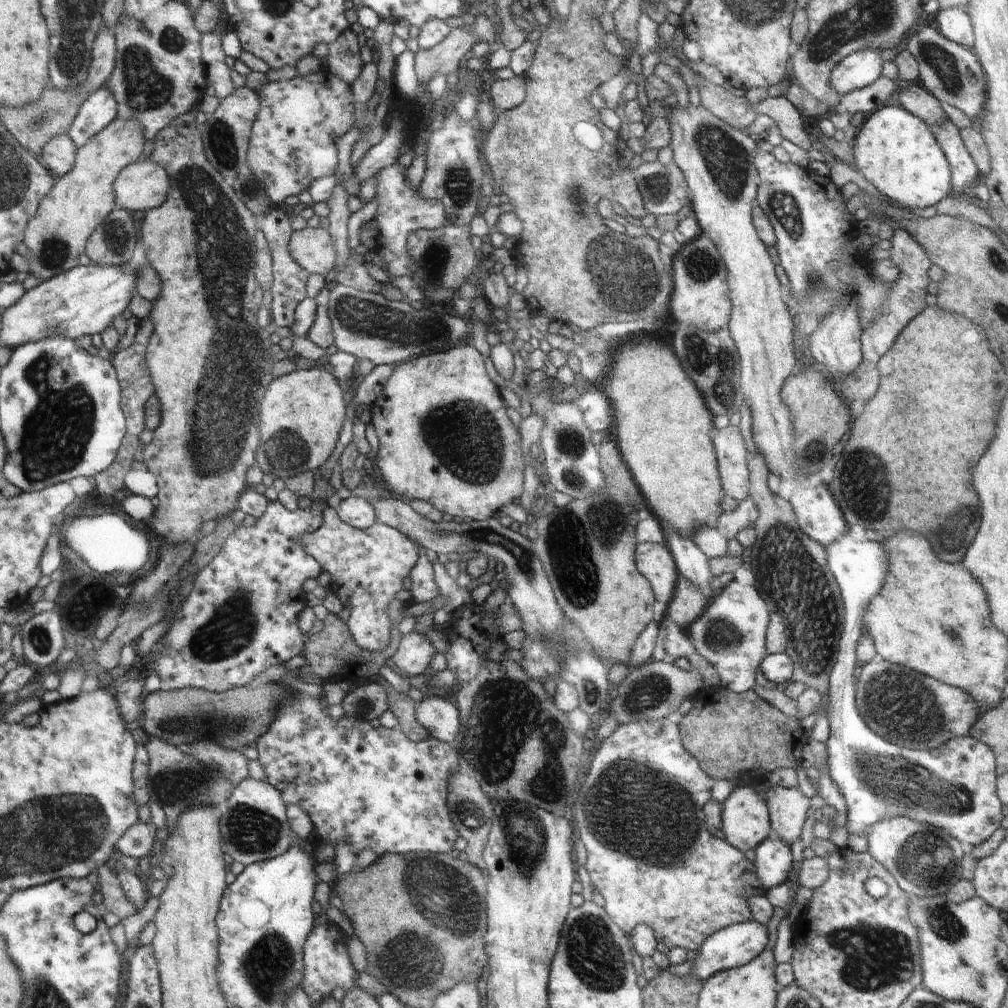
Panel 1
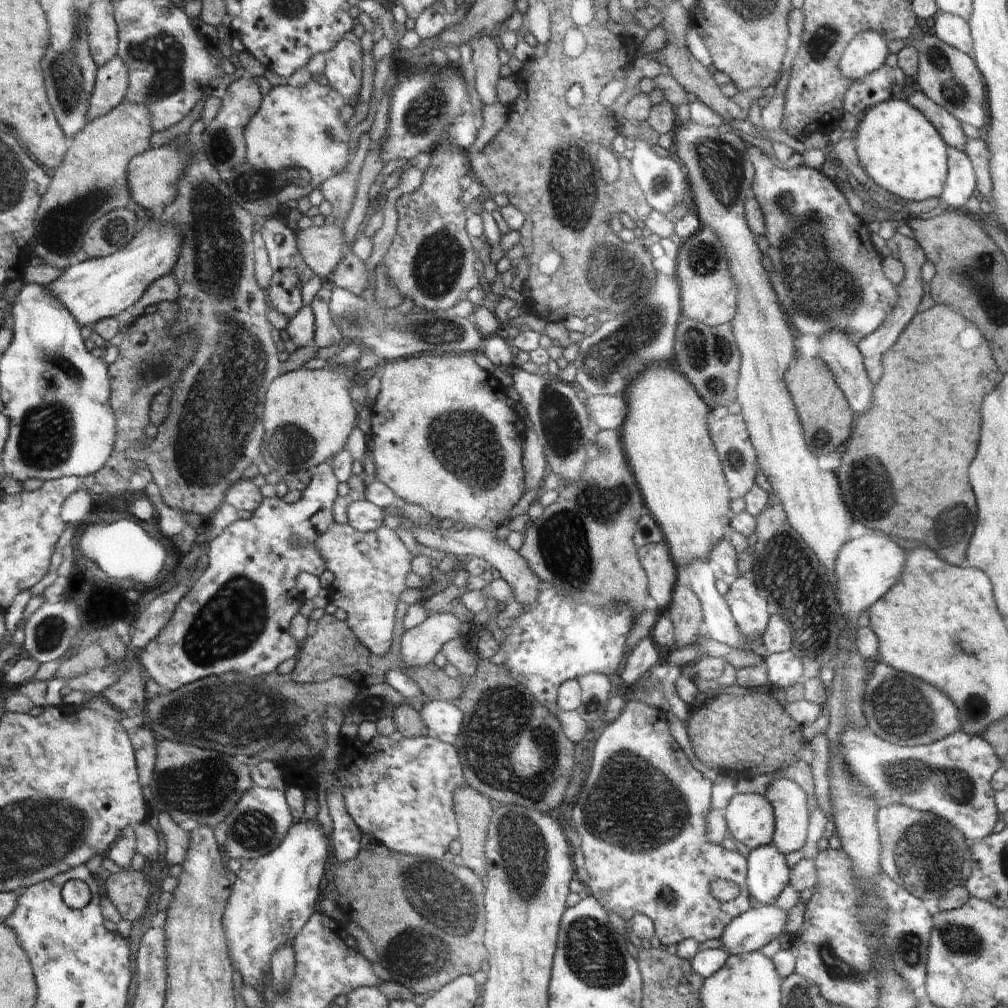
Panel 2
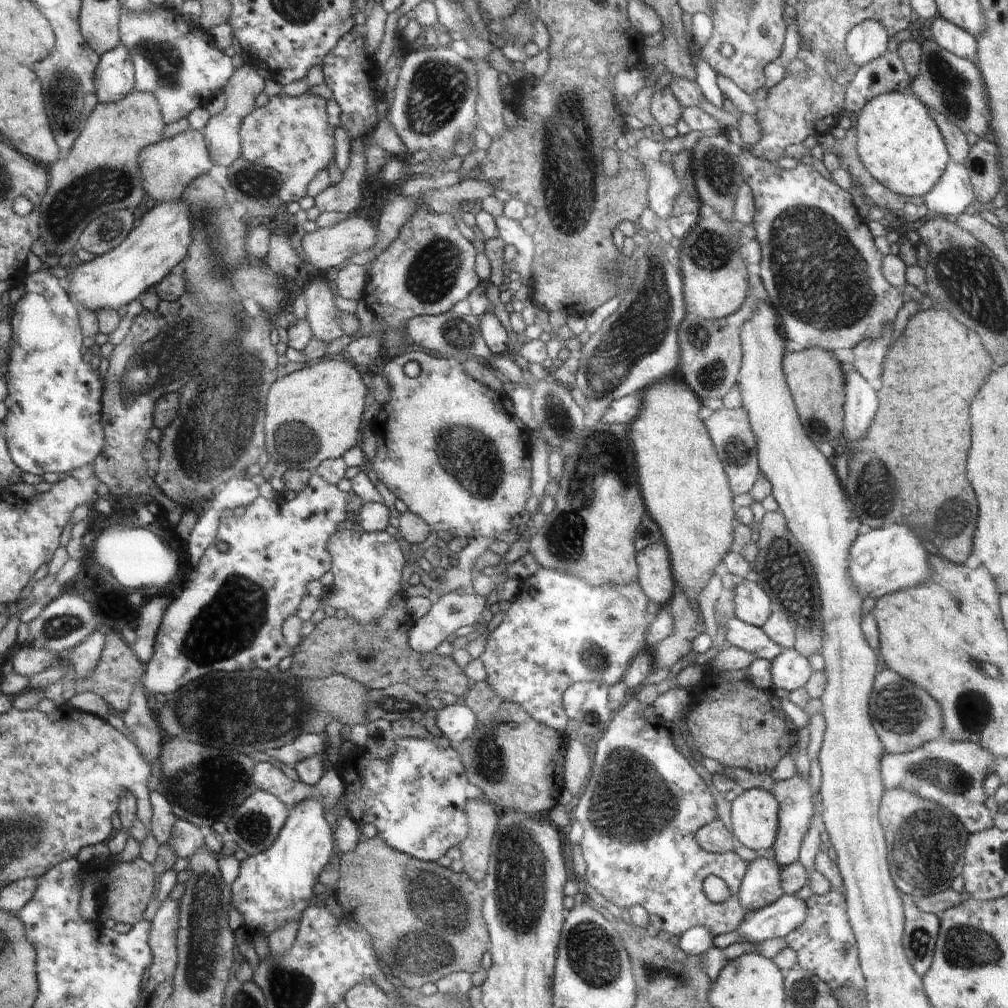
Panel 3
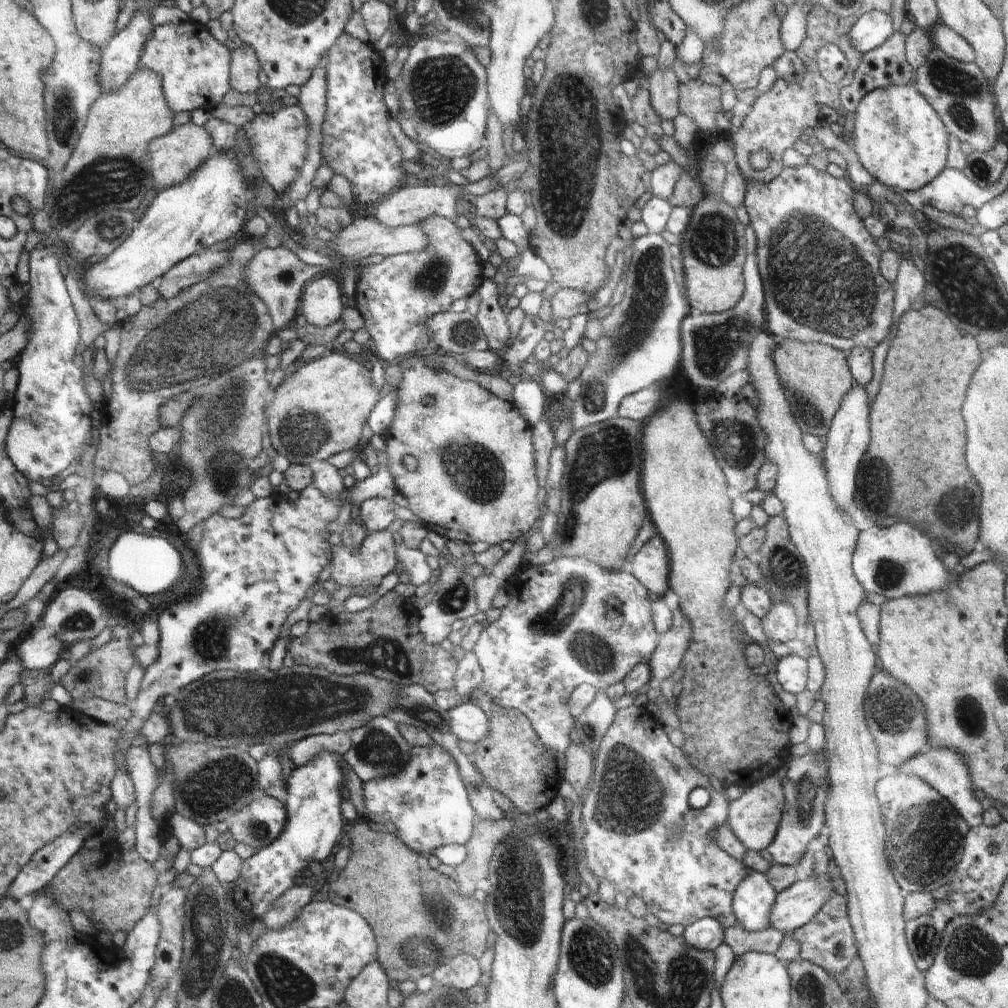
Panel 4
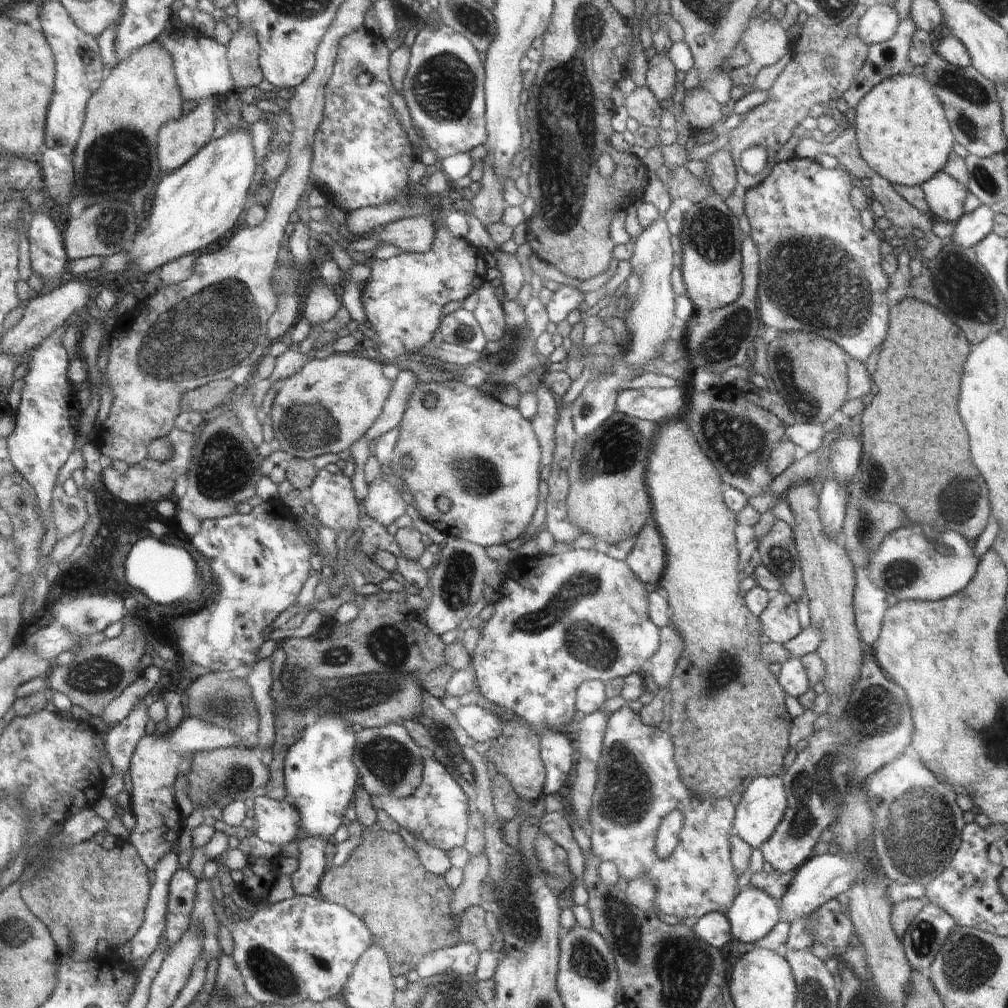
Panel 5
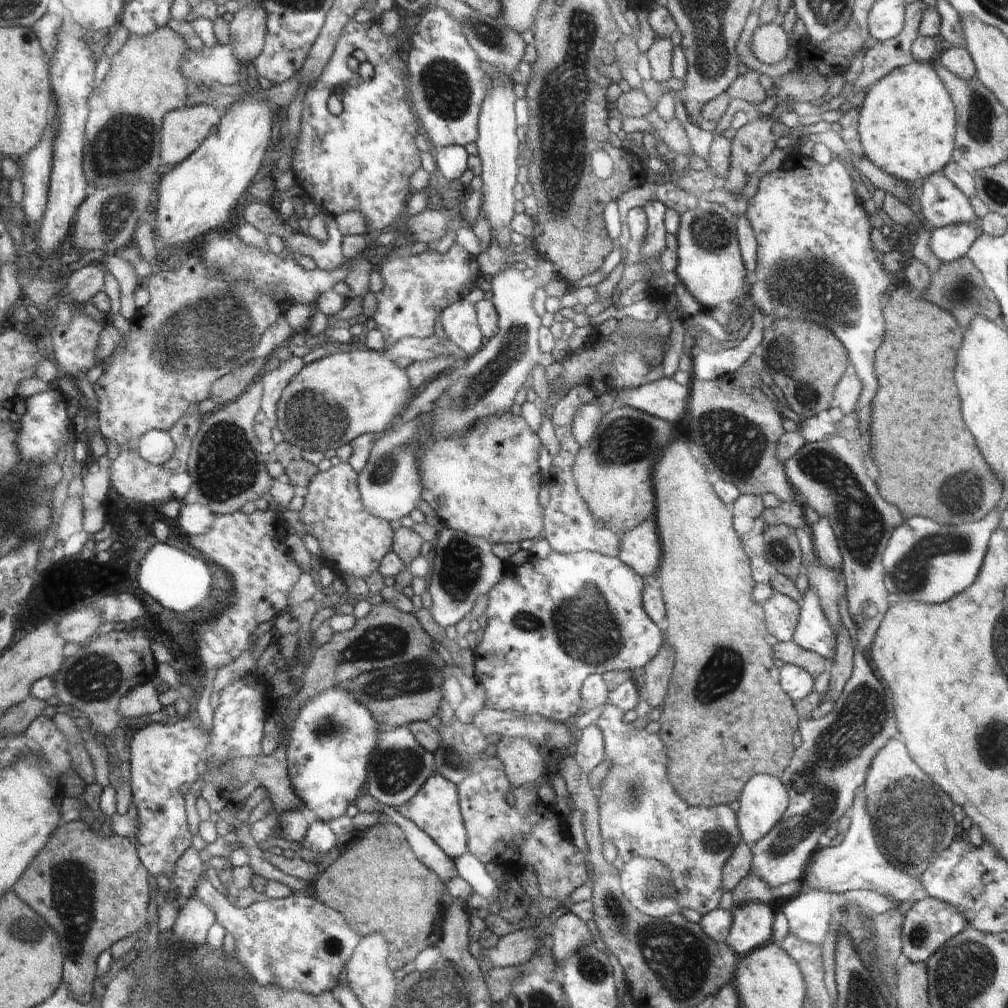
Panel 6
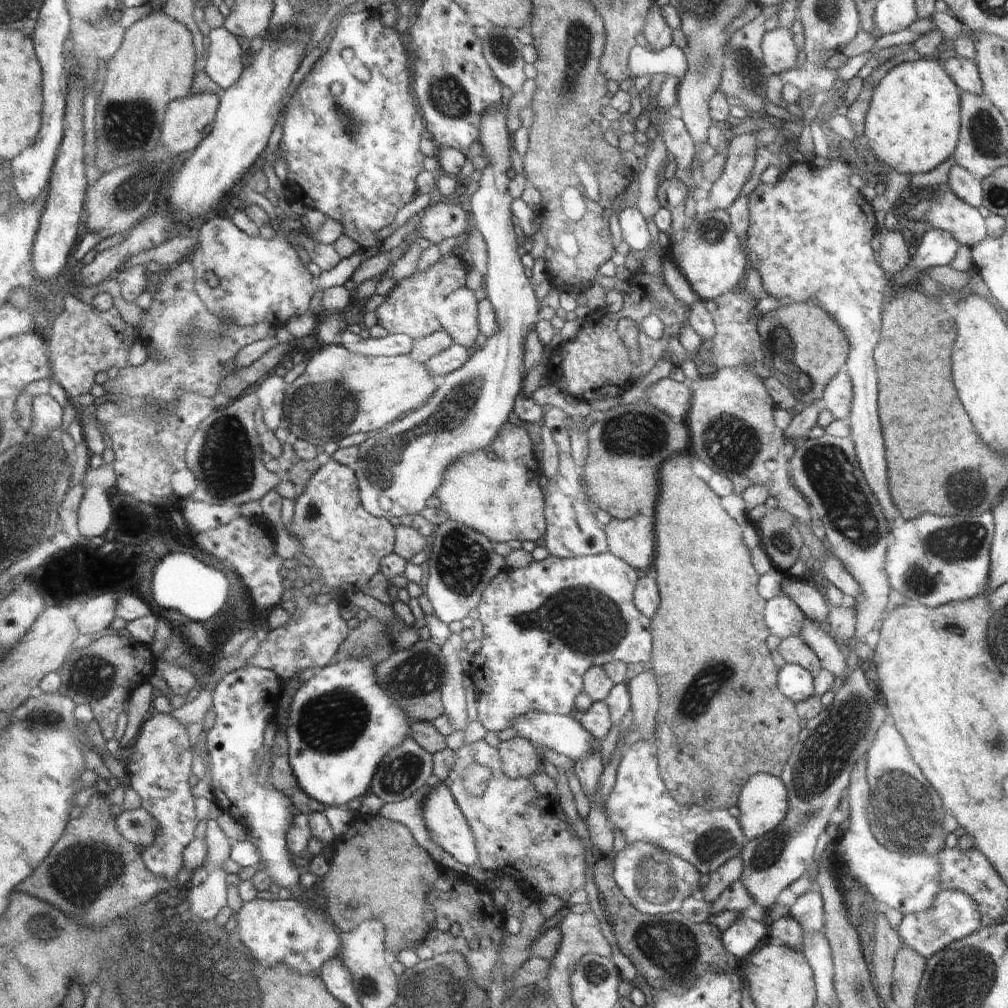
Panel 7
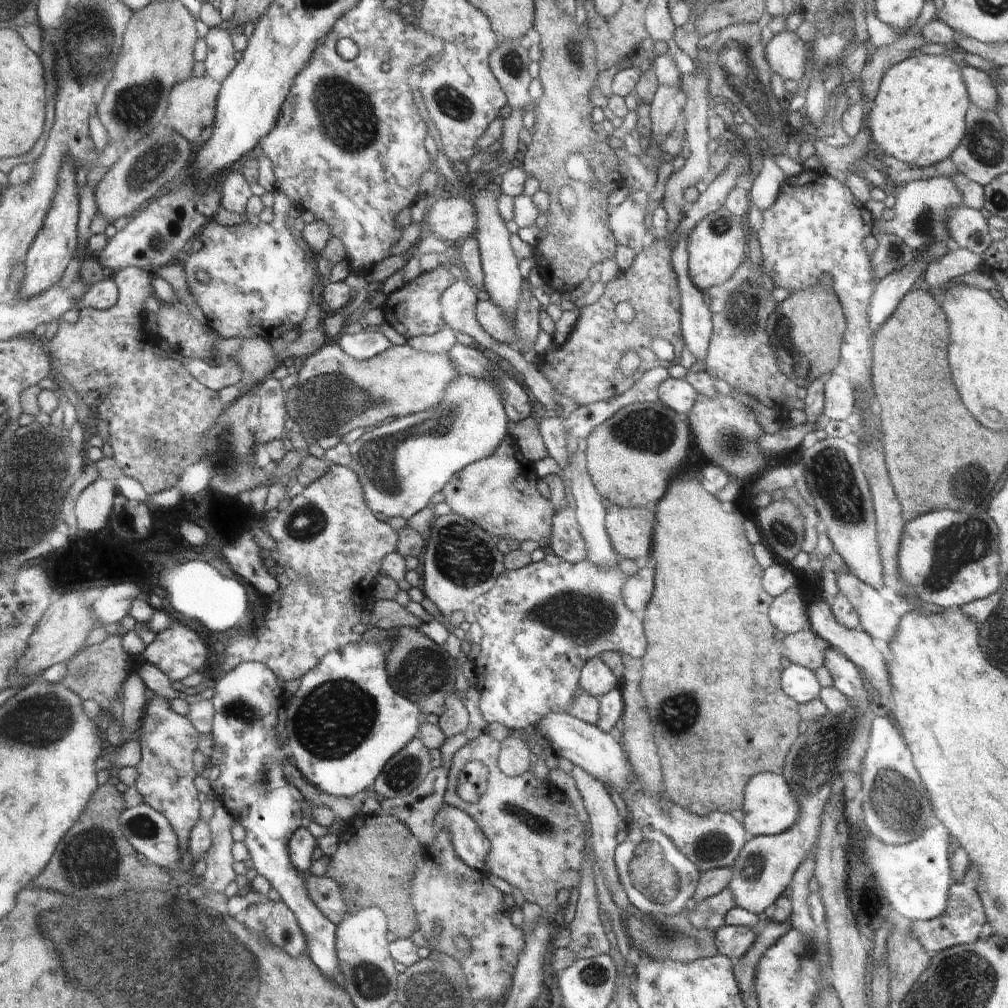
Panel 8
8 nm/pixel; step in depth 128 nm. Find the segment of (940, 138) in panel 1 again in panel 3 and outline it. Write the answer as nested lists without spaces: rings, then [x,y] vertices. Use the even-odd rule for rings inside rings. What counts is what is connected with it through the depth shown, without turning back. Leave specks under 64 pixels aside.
[[[950,158],[949,166],[938,180],[936,186],[923,196],[924,204],[930,216],[944,216],[955,219],[964,213],[975,200],[971,180],[962,162]]]

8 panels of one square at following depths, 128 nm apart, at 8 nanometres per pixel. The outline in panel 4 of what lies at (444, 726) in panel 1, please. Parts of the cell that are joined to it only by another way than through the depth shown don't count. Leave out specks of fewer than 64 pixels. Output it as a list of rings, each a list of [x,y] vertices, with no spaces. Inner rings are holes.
[[[465,700],[448,712],[450,732],[466,742],[479,743],[492,731],[486,714],[474,702]]]

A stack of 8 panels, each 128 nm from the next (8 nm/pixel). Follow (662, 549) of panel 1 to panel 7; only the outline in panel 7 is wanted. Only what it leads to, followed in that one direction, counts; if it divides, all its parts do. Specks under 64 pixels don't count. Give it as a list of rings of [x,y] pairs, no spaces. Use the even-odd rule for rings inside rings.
[[[639,513],[629,519],[615,517],[602,526],[606,539],[607,551],[621,557],[627,564],[646,570],[654,556],[654,536],[652,536],[652,518]]]

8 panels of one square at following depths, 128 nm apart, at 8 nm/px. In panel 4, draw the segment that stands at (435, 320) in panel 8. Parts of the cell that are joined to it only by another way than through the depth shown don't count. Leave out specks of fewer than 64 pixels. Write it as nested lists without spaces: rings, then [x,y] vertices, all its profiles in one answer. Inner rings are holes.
[[[440,215],[430,216],[419,225],[428,236],[424,250],[388,255],[378,264],[359,265],[355,307],[365,320],[373,352],[385,364],[422,354],[430,342],[424,334],[426,320],[442,312],[444,304],[470,296],[482,284],[480,262],[472,246],[460,236],[457,225]]]

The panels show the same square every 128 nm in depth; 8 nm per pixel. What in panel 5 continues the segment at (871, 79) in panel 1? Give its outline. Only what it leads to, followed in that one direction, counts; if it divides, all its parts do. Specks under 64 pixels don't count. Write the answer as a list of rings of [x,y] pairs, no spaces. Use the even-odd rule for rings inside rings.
[[[876,4],[860,18],[857,32],[865,44],[880,44],[897,34],[900,18],[897,9],[890,5]]]

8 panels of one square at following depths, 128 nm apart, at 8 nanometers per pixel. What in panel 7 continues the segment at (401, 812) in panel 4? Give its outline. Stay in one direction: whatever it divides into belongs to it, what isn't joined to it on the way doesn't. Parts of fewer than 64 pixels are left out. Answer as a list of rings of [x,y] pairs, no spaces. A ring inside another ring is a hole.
[[[443,783],[436,788],[431,788],[431,792],[425,799],[423,806],[423,818],[429,831],[430,839],[439,845],[456,861],[468,867],[478,866],[478,844],[474,836],[473,828],[470,826],[466,816],[461,812],[456,798],[453,797],[452,790]]]

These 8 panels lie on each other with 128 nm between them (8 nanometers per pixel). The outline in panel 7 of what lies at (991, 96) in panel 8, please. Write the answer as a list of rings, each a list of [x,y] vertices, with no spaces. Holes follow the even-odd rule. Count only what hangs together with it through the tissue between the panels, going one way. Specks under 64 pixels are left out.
[[[956,55],[944,62],[944,68],[961,92],[982,93],[983,86],[978,67],[972,59]]]

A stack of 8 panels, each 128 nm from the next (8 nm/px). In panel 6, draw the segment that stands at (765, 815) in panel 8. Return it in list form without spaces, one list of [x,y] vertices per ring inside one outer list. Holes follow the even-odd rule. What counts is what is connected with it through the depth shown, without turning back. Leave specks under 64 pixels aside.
[[[755,774],[741,792],[738,825],[742,841],[752,846],[772,830],[787,810],[787,791],[778,777]]]

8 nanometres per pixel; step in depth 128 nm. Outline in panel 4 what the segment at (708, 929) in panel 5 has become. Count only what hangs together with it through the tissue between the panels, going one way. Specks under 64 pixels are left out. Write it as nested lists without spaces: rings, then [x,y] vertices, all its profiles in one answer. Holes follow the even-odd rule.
[[[701,918],[696,922],[689,924],[684,932],[684,940],[688,944],[694,945],[694,948],[713,951],[718,948],[724,938],[724,928],[718,920],[714,918]]]

